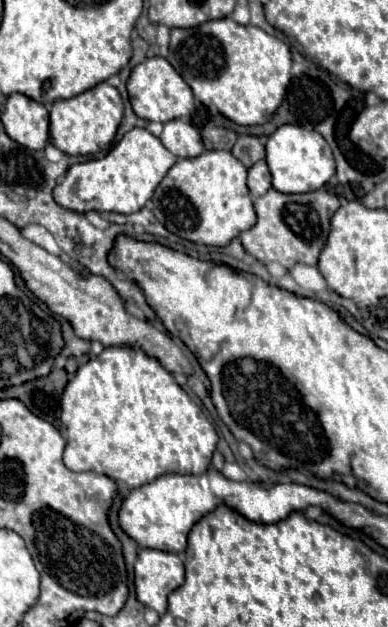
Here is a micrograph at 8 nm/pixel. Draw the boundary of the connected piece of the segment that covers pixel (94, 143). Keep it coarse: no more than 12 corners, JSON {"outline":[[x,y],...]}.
{"outline":[[101,82],[51,106],[51,144],[69,156],[109,152],[123,120]]}

